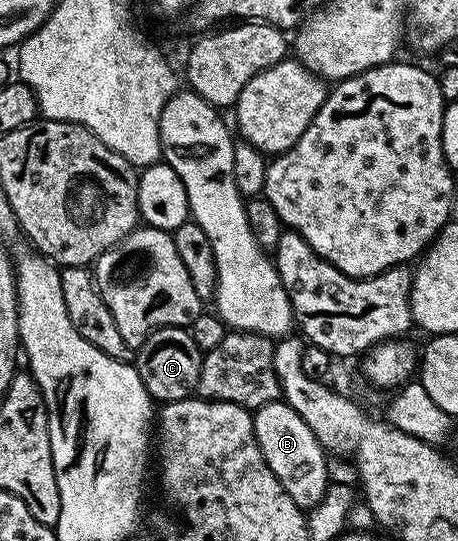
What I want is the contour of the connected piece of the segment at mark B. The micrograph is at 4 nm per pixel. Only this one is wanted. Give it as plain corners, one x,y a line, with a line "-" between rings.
282,399
263,405
255,410
253,415
256,442
271,472
275,473
275,478
282,484
287,496
295,501
297,507
306,512
312,510
322,502
331,484
326,451
303,418

